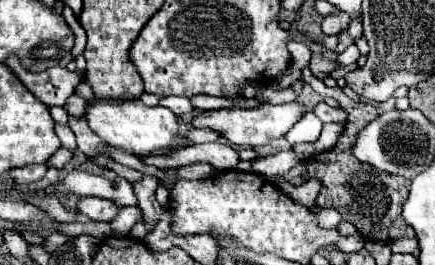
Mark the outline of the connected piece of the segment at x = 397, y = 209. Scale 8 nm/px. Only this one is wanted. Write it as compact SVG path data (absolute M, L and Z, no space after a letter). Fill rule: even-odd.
M305 67L302 71L302 79L322 97L334 97L340 103L340 107L348 113L348 123L346 123L346 129L340 135L338 143L330 151L318 153L312 159L308 159L308 169L302 175L304 181L318 179L322 183L316 203L320 207L338 209L340 215L346 221L350 221L366 241L386 241L388 243L388 241L396 241L402 237L414 237L414 229L402 217L402 205L408 199L406 179L388 175L380 169L374 169L372 165L360 163L352 155L352 145L356 141L356 135L364 125L368 125L378 115L376 107L370 103L352 101L350 97L346 97L346 93L340 87L334 87L334 89L326 87L318 77L312 75L309 67Z

